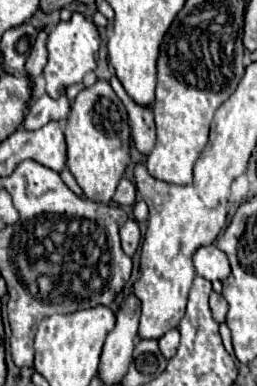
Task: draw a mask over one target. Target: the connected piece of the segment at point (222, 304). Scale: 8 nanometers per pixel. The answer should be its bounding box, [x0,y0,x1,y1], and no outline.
[210,291,228,323]

